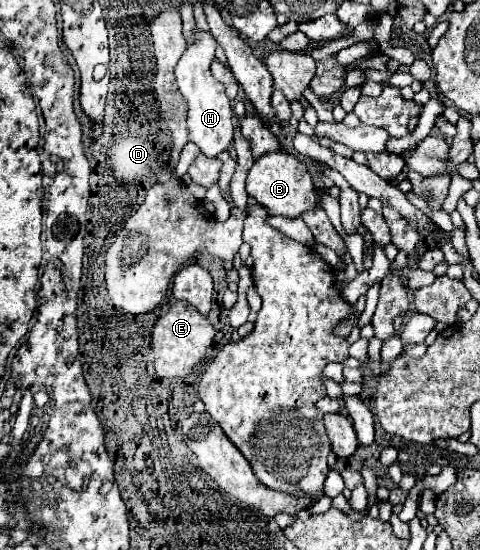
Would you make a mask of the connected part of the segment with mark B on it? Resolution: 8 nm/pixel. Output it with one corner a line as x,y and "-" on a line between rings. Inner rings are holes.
271,152
257,158
247,176
247,194
269,210
271,216
285,216
285,218
299,218
303,212
313,210
317,206
317,194
311,182
311,174
307,166
297,160
293,154
287,152

